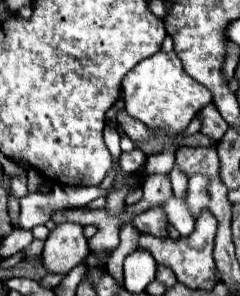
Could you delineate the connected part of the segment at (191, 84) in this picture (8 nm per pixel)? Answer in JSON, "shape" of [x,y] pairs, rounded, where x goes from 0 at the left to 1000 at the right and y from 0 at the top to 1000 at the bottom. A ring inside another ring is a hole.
{"shape":[[[667,169],[625,196],[592,203],[575,223],[550,230],[550,243],[525,250],[525,264],[508,270],[508,331],[550,399],[617,419],[625,432],[667,432],[683,446],[725,453],[767,439],[792,419],[792,405],[850,358],[883,345],[883,311],[850,284],[767,250],[767,230],[733,169],[708,169],[708,176]]]}

